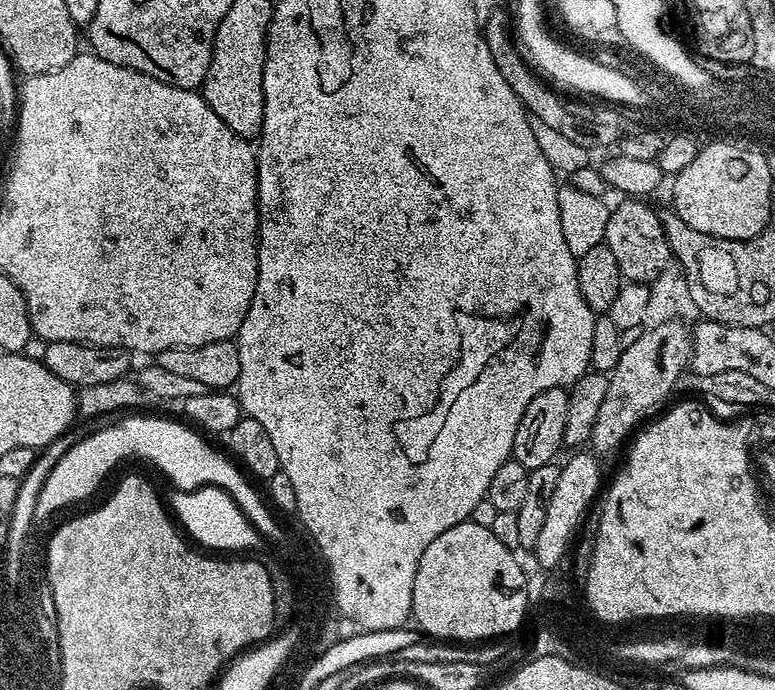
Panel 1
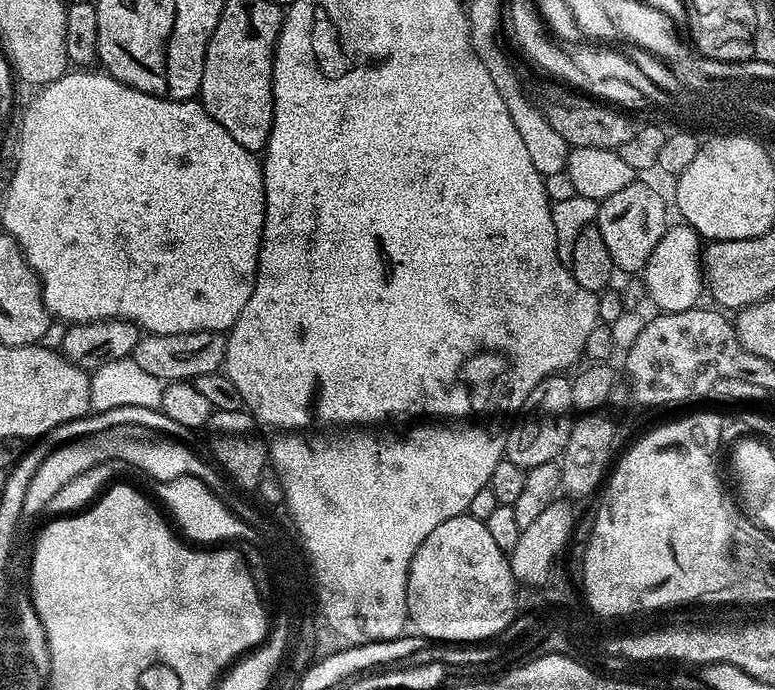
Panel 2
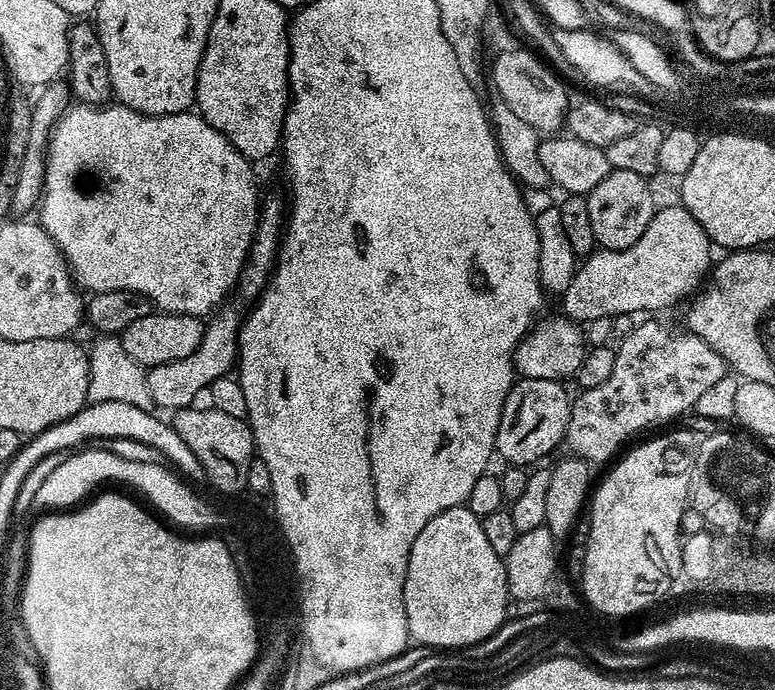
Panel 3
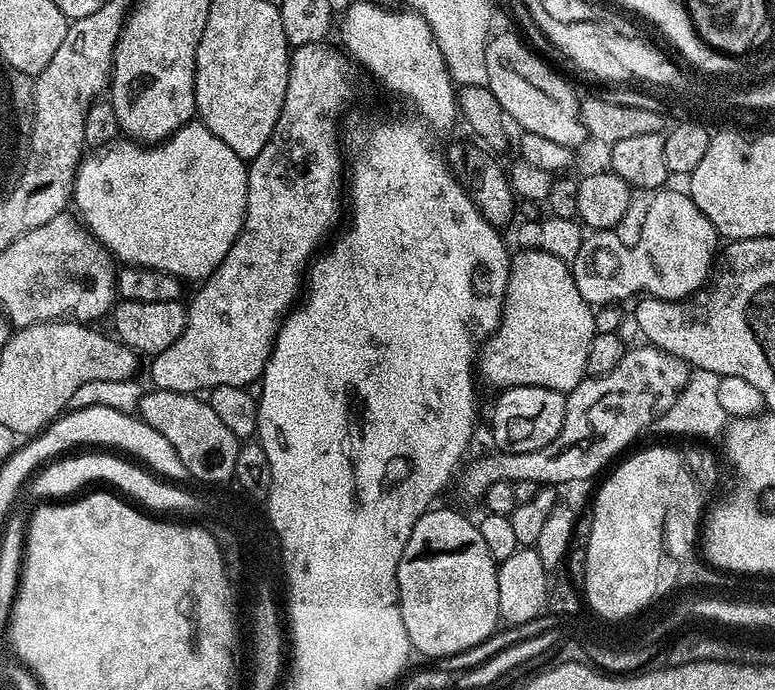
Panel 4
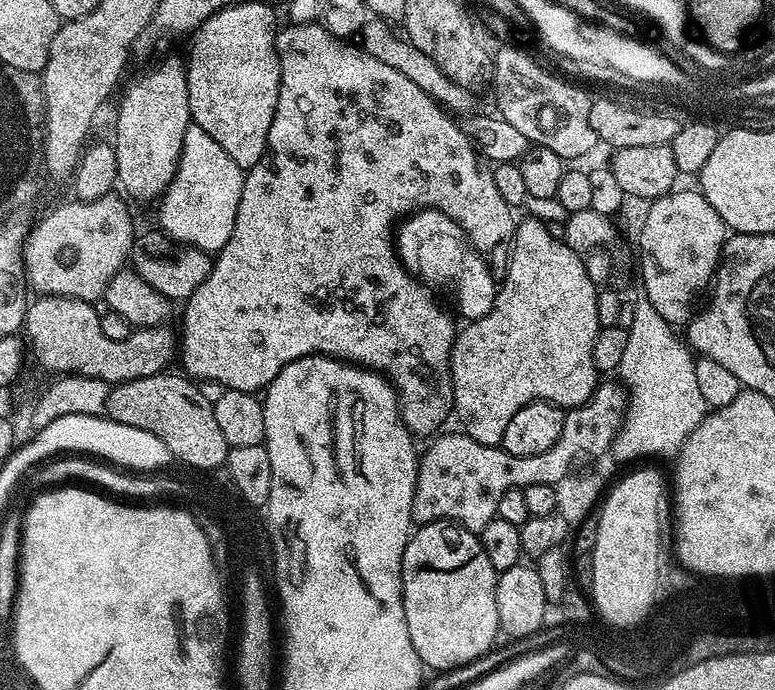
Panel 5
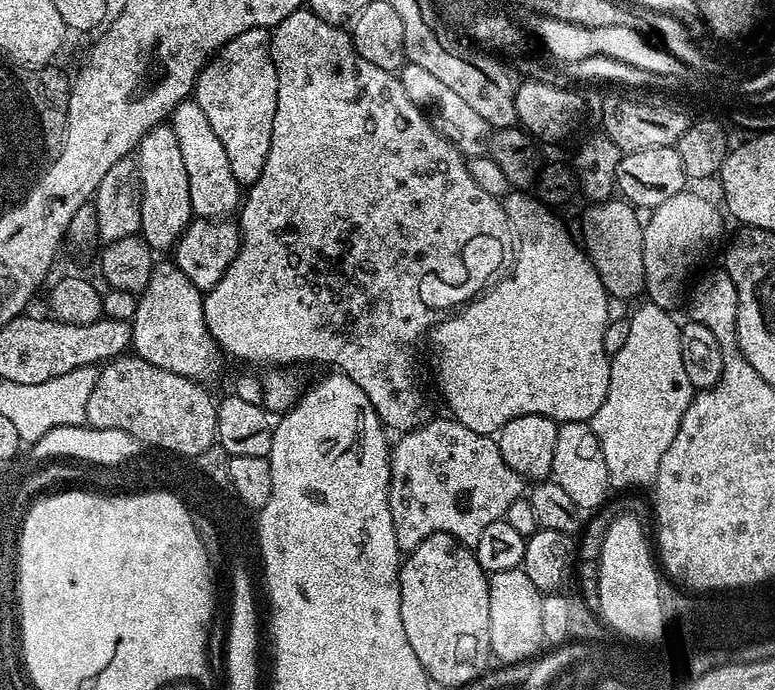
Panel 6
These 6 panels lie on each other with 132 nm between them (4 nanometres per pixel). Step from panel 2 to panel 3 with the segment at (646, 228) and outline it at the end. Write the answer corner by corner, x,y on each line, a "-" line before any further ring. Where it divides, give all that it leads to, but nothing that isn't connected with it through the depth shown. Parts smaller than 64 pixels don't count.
613,168
590,190
586,197
590,210
590,226
594,226
594,240
601,249
610,252
621,252
638,238
650,226
652,215
658,207
658,201
652,197
652,188
649,181
642,174
634,174
631,170

